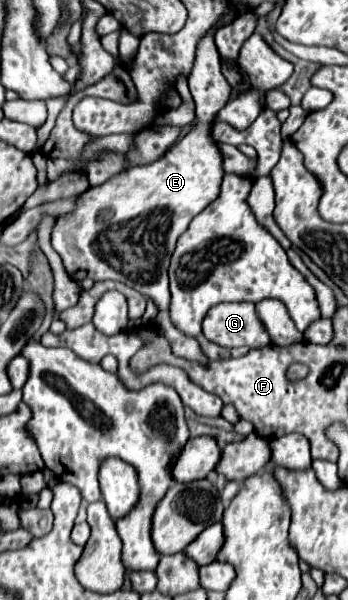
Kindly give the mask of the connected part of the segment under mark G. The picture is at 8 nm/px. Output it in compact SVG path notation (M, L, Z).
M219 303L215 305L202 323L202 333L209 339L215 341L217 345L223 347L265 347L271 343L271 337L267 335L265 325L261 323L257 311L255 311L255 303Z

